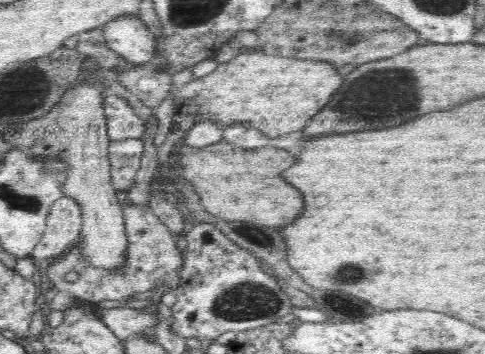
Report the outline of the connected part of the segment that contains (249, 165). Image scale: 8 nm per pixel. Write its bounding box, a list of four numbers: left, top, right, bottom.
[175,139,302,228]

